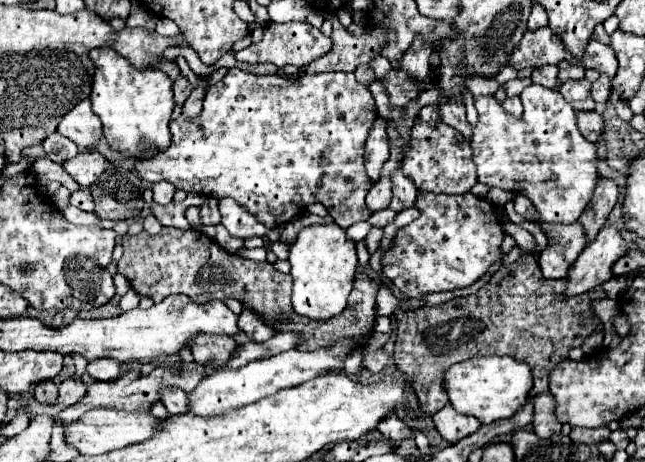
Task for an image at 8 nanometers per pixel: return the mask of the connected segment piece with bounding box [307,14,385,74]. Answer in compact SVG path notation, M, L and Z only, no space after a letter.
M327 16L333 24L333 48L321 60L307 66L307 74L319 72L355 72L359 64L371 62L379 56L379 46L385 44L385 30L369 28L361 36L349 34L337 20L337 16Z

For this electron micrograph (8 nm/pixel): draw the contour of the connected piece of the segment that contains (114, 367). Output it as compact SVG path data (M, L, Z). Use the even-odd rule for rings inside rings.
M93 360L87 364L87 374L99 382L115 380L119 376L119 370L121 364L117 364L115 360Z

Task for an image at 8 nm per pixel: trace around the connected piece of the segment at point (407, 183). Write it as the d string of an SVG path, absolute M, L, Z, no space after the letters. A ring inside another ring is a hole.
M397 168L397 172L393 172L391 182L393 182L393 200L391 200L389 208L395 212L401 212L405 208L413 208L415 200L417 200L417 188L413 186L411 180L407 180L401 174L401 168Z

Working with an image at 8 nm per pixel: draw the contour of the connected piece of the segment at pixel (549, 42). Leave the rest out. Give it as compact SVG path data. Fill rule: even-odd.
M539 28L525 32L519 48L509 56L509 66L515 70L539 68L545 64L559 64L561 60L573 60L571 52L565 50L563 40L551 32L551 28Z

